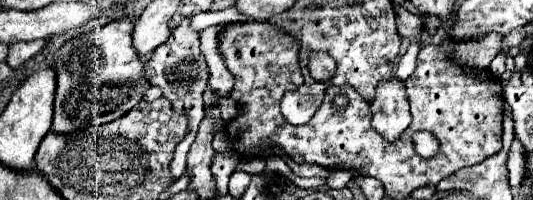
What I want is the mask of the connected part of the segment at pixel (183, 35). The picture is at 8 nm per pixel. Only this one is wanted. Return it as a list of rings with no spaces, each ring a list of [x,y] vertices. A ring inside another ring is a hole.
[[[182,18],[182,22],[172,30],[170,38],[154,50],[152,58],[146,62],[146,78],[148,78],[148,82],[152,86],[162,88],[164,98],[168,98],[170,102],[174,102],[174,100],[182,100],[184,102],[184,112],[188,116],[190,132],[176,146],[176,154],[174,154],[174,160],[172,160],[172,176],[180,178],[186,172],[188,146],[194,142],[198,124],[204,118],[202,94],[204,94],[206,84],[208,84],[208,64],[204,60],[204,54],[200,52],[200,34],[190,26],[190,18]]]

